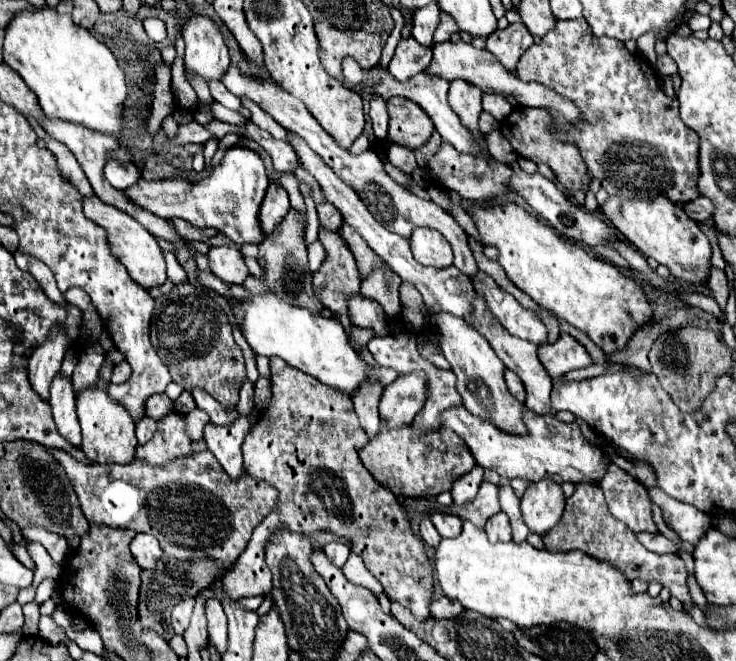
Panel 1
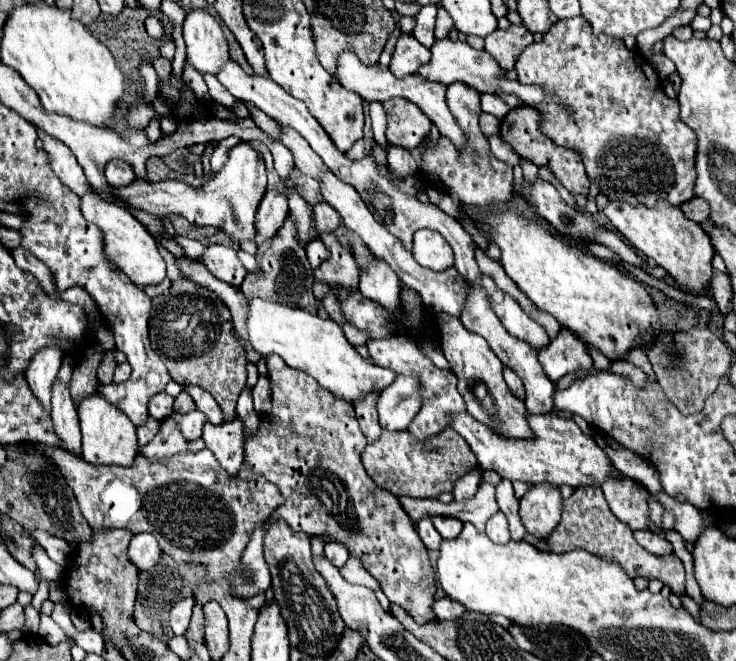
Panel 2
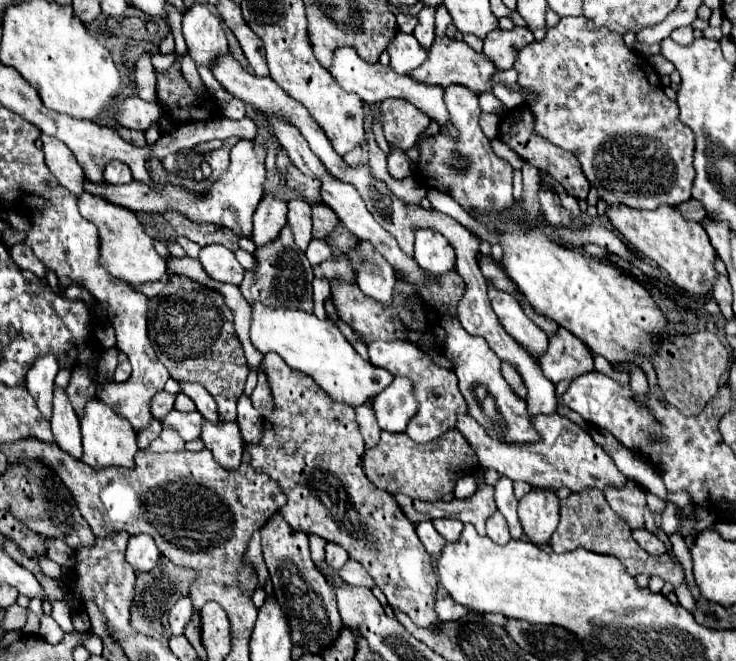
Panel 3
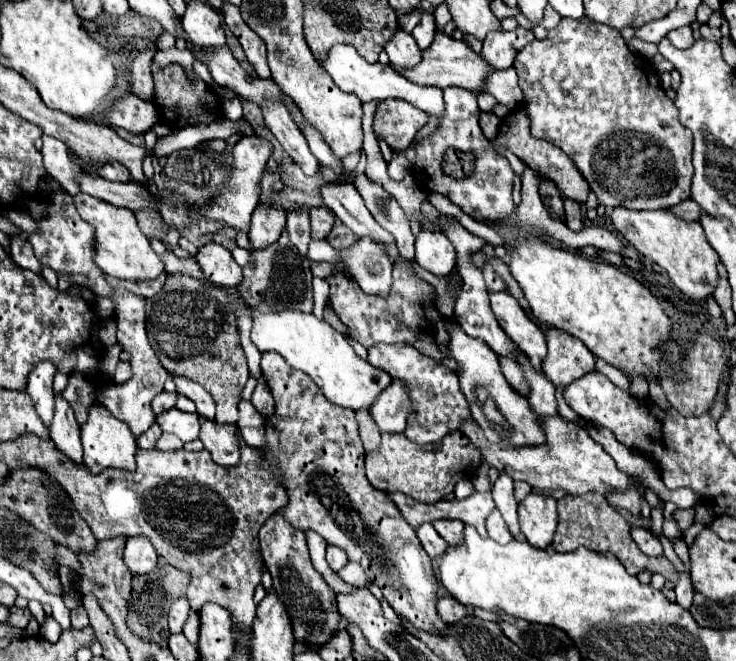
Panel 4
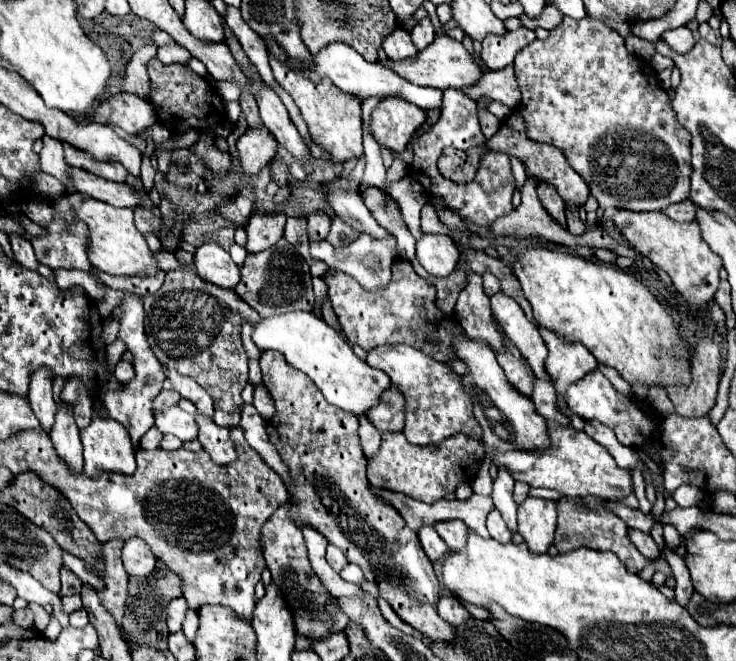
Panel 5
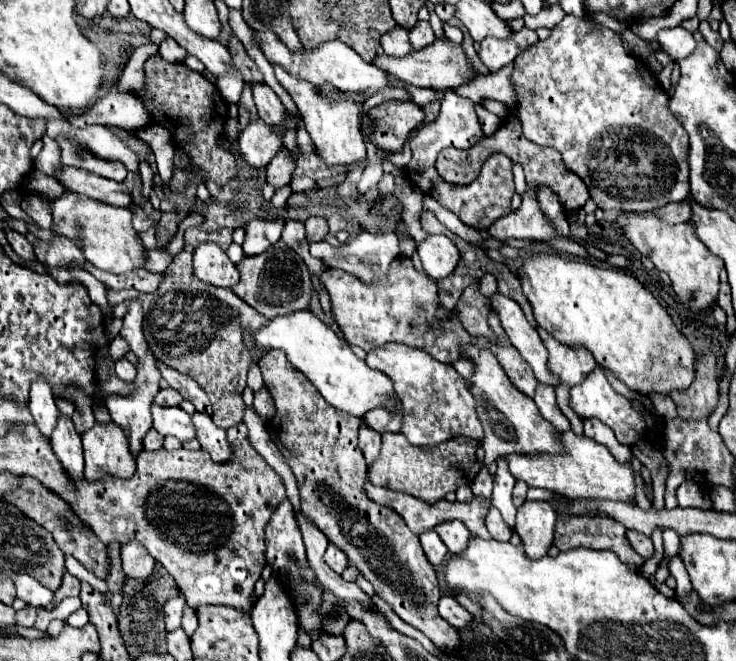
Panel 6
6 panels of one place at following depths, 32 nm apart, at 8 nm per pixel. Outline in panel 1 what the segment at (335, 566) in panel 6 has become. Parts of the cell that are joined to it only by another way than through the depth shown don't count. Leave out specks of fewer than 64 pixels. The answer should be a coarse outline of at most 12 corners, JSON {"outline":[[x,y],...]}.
{"outline":[[330,542],[322,550],[336,566],[344,566],[350,548]]}

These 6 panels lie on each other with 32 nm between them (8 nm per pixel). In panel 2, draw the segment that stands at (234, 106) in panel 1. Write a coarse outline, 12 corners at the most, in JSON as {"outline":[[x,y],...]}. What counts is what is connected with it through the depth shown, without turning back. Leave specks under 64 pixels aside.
{"outline":[[204,76],[214,102],[234,108],[238,100],[218,82]]}

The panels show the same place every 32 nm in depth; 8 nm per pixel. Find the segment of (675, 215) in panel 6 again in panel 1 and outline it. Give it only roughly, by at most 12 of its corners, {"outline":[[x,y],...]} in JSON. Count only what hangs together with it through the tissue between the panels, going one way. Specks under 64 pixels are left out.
{"outline":[[706,196],[684,206],[692,220],[712,220],[714,202]]}

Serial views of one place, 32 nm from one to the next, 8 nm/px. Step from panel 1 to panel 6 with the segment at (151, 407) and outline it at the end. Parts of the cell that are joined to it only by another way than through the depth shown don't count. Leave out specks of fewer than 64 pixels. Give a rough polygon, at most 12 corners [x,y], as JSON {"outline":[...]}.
{"outline":[[172,388],[160,390],[156,406],[178,406],[182,396]]}

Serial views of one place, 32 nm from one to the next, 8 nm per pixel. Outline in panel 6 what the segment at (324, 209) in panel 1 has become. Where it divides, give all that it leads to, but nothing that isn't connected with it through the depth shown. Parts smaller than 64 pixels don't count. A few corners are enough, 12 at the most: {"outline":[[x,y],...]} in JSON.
{"outline":[[320,216],[306,220],[308,242],[320,242],[328,234],[328,220]]}

